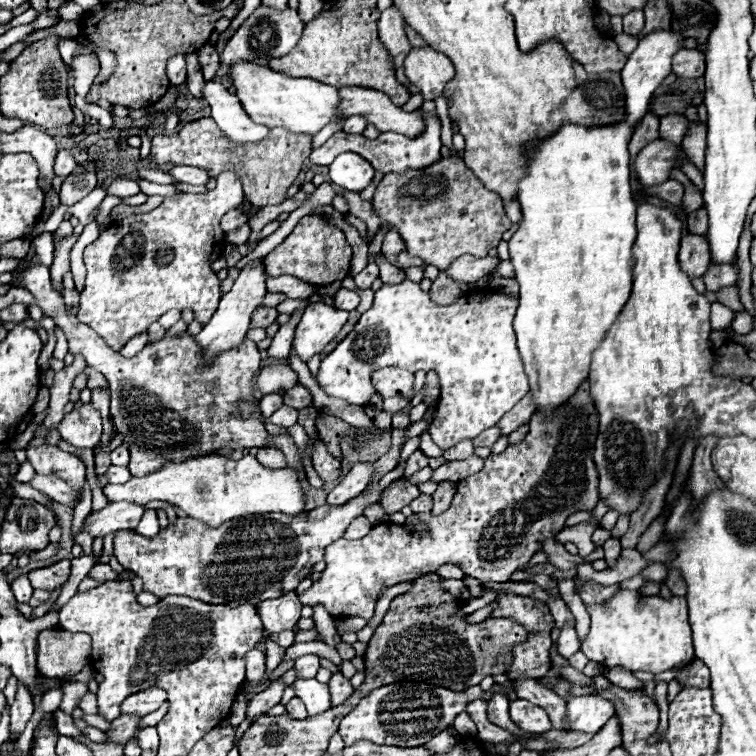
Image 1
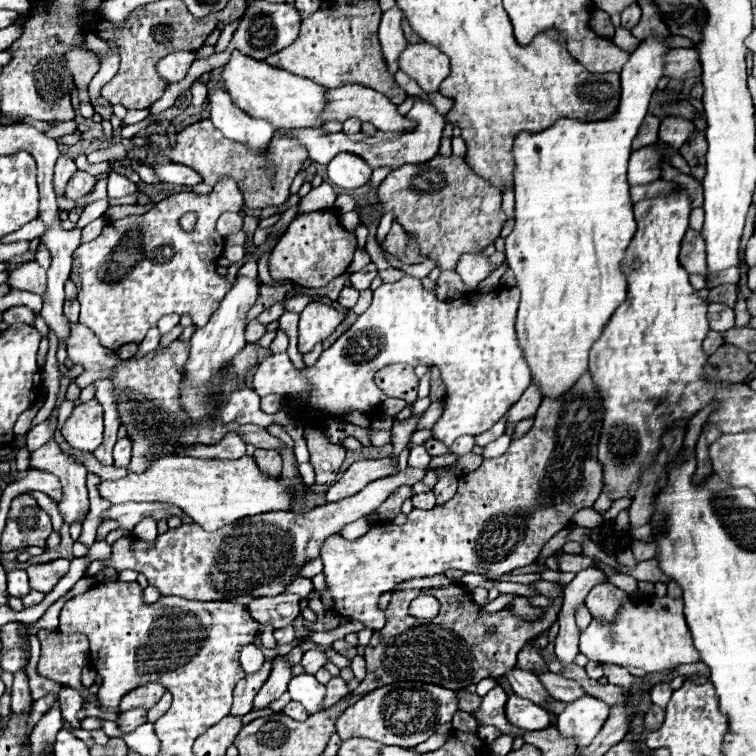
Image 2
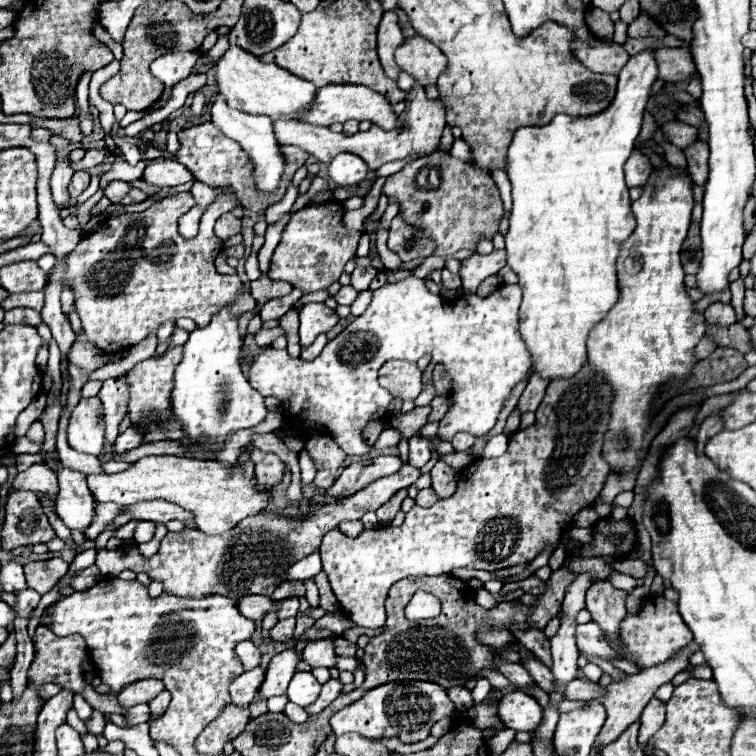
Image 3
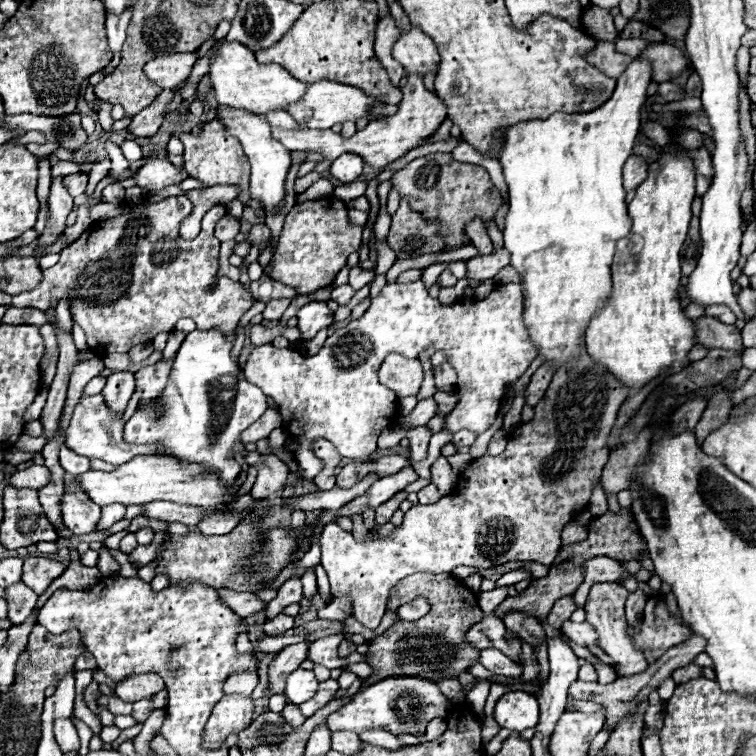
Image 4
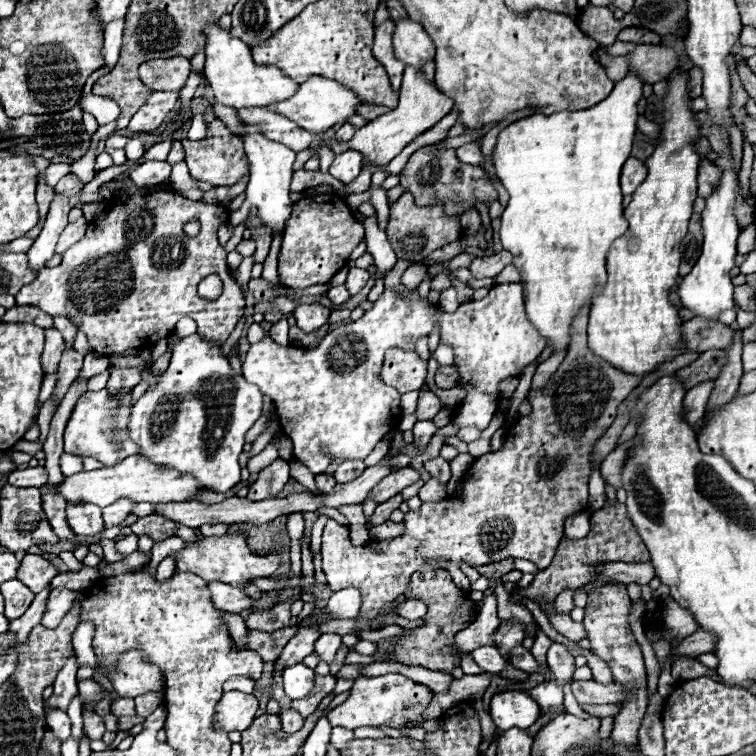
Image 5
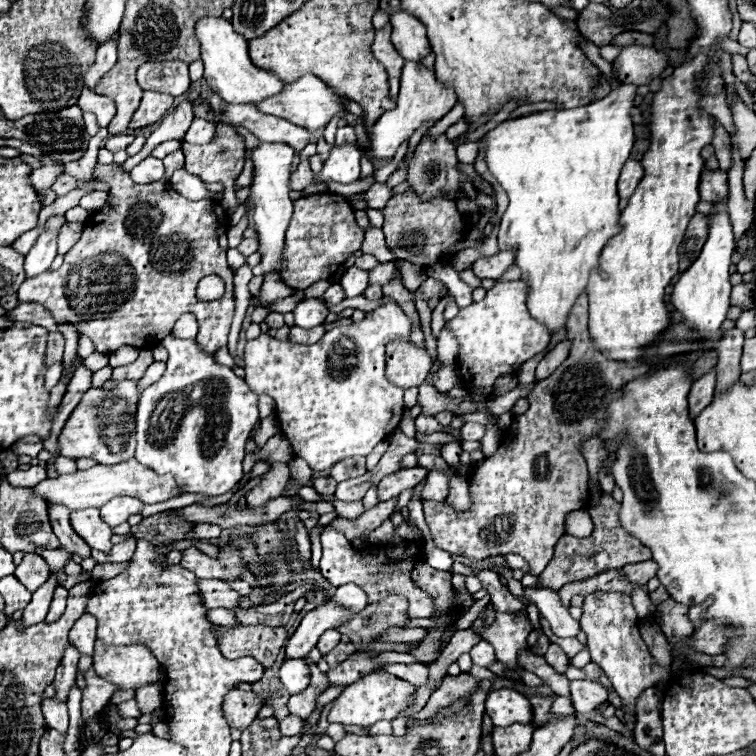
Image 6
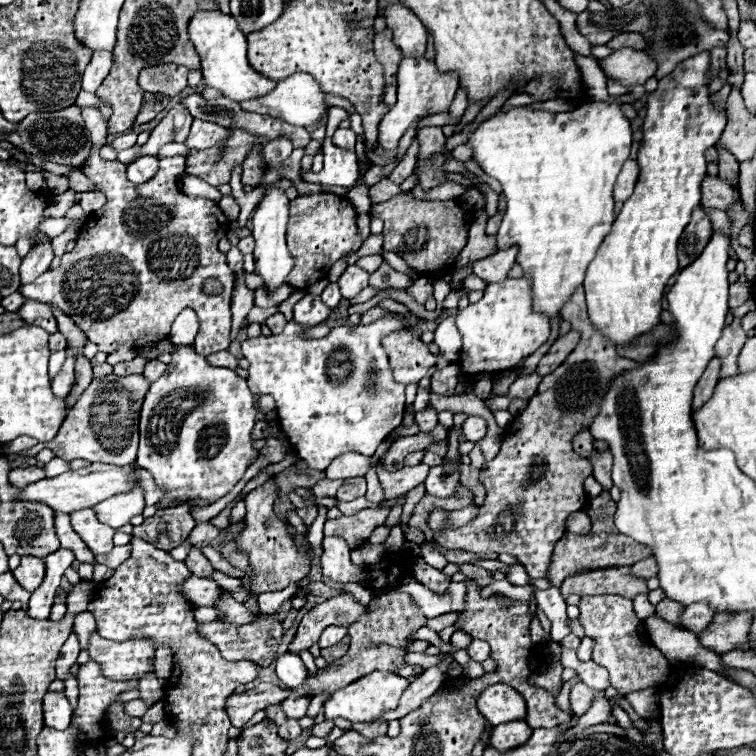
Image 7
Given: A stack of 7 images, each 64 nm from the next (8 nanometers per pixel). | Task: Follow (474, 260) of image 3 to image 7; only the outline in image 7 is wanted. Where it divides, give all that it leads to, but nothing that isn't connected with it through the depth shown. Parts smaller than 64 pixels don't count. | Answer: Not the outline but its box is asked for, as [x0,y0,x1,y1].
[474,248,516,284]

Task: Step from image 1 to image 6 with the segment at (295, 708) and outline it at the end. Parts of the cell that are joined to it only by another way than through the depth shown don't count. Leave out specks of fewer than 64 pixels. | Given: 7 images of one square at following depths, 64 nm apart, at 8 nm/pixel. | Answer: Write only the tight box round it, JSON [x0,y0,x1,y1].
[280,716,304,736]

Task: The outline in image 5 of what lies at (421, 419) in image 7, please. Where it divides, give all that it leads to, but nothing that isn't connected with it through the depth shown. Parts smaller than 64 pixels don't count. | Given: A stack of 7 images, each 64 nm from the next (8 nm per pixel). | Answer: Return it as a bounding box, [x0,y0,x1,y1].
[412,420,438,446]

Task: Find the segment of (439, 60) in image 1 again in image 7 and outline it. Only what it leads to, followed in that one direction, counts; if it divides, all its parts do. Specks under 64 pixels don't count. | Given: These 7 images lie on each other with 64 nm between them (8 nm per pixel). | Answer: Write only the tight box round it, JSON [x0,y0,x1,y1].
[382,4,426,54]

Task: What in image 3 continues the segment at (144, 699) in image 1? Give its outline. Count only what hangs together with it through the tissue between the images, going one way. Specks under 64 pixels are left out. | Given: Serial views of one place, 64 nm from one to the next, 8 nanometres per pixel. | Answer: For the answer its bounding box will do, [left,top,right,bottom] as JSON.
[118,678,164,708]

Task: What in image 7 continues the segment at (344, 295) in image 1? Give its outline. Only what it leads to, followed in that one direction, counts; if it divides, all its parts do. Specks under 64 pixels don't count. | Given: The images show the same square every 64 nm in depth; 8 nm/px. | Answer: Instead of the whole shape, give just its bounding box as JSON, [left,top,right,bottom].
[320,282,342,308]

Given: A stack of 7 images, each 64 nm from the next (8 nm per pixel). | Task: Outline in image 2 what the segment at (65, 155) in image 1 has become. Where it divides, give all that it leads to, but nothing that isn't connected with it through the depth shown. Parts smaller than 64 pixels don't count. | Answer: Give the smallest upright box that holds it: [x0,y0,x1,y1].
[54,156,76,196]

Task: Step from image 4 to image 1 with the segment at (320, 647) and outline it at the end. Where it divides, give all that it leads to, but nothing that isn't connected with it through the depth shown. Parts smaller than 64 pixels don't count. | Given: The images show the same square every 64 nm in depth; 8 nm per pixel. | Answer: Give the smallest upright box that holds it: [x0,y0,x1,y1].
[294,654,320,678]

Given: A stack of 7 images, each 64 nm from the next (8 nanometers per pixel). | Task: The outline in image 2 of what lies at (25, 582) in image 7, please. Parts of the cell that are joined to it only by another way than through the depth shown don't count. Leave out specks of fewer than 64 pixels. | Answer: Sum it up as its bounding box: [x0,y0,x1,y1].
[26,558,70,594]

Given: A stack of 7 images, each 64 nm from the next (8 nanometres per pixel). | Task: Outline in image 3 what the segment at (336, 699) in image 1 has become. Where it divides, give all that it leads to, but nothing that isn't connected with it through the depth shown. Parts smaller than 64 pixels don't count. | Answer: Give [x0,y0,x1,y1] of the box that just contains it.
[306,680,342,716]

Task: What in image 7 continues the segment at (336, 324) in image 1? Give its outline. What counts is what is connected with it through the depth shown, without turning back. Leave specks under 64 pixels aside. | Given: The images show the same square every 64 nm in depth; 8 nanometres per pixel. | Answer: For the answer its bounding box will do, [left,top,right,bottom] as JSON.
[294,294,332,326]

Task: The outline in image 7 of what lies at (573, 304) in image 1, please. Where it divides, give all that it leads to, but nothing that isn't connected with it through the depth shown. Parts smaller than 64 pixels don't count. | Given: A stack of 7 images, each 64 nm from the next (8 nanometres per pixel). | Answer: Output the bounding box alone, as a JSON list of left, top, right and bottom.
[468,102,632,318]

